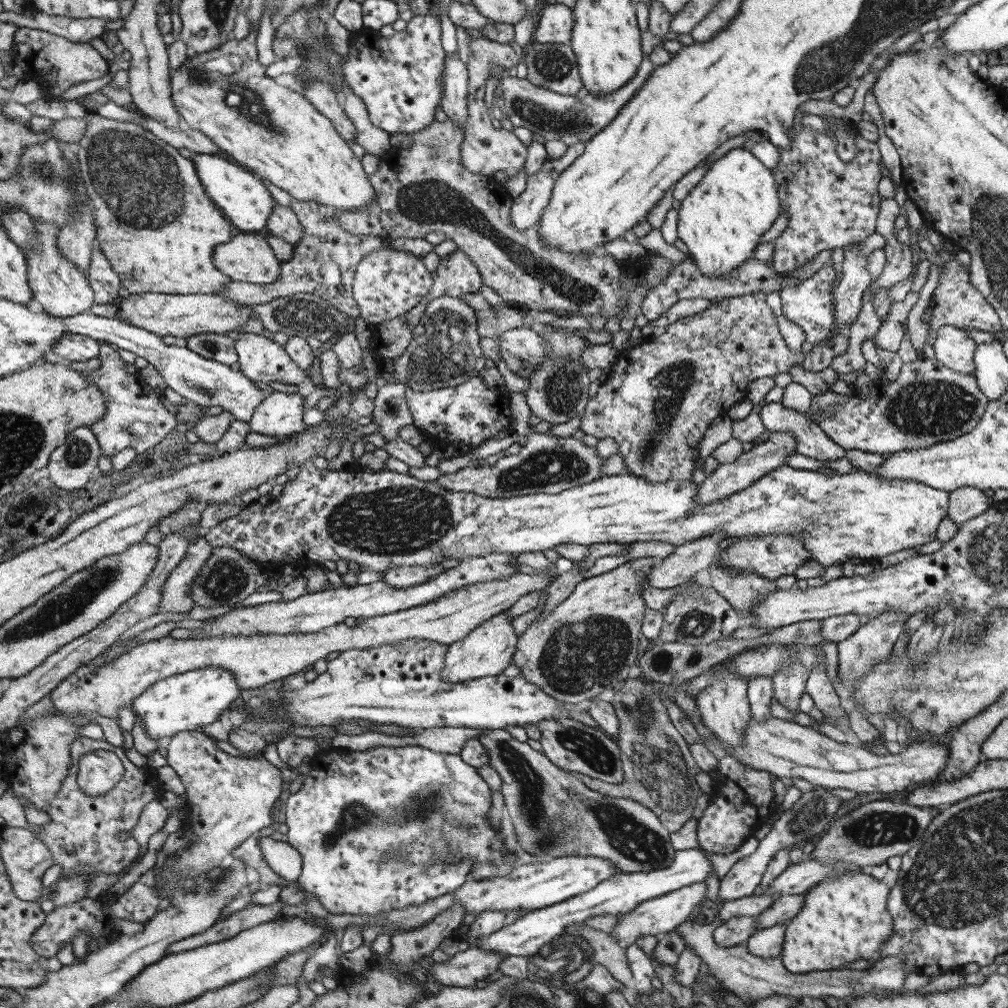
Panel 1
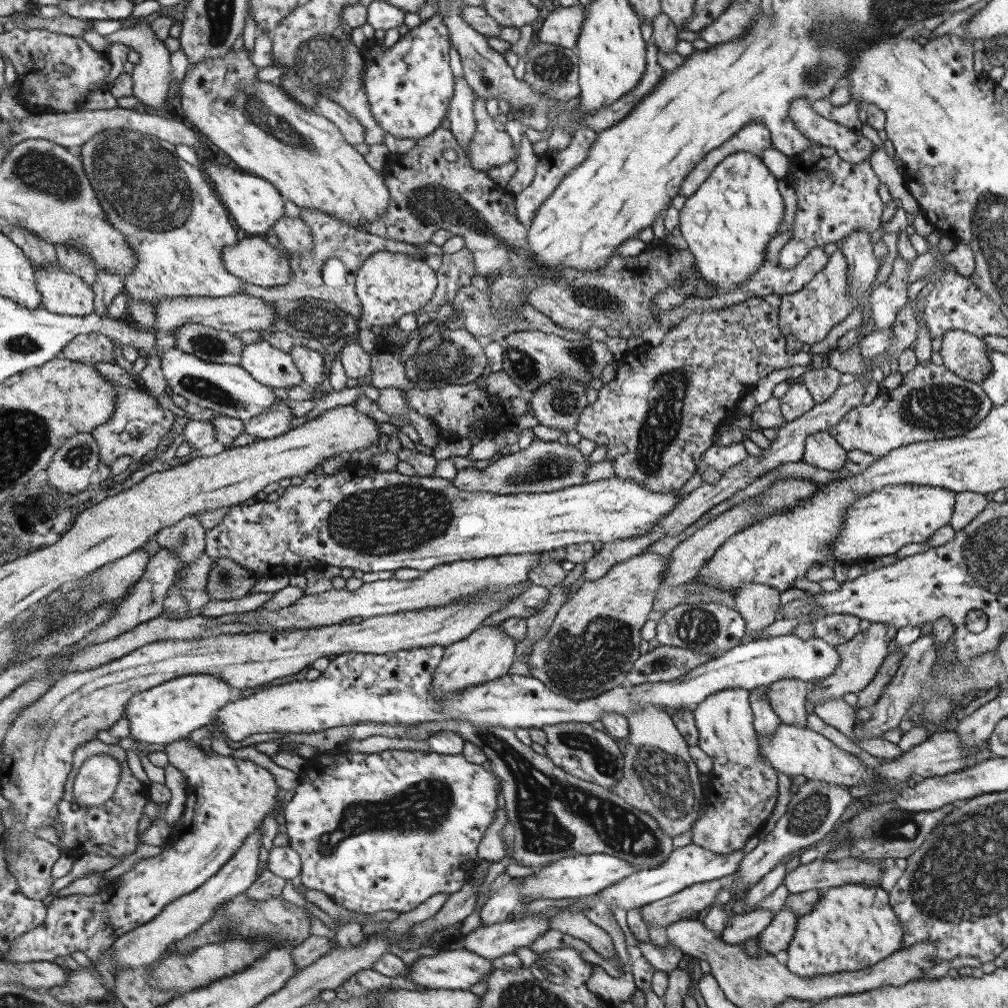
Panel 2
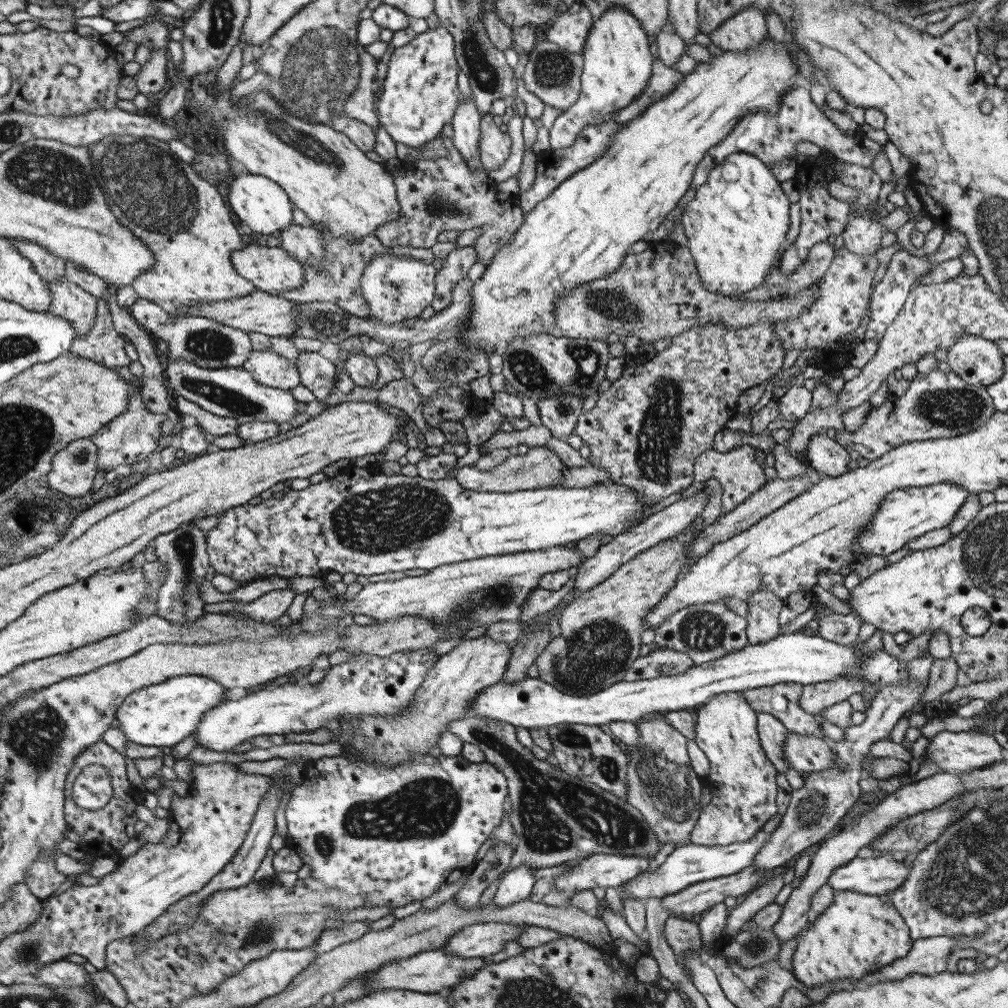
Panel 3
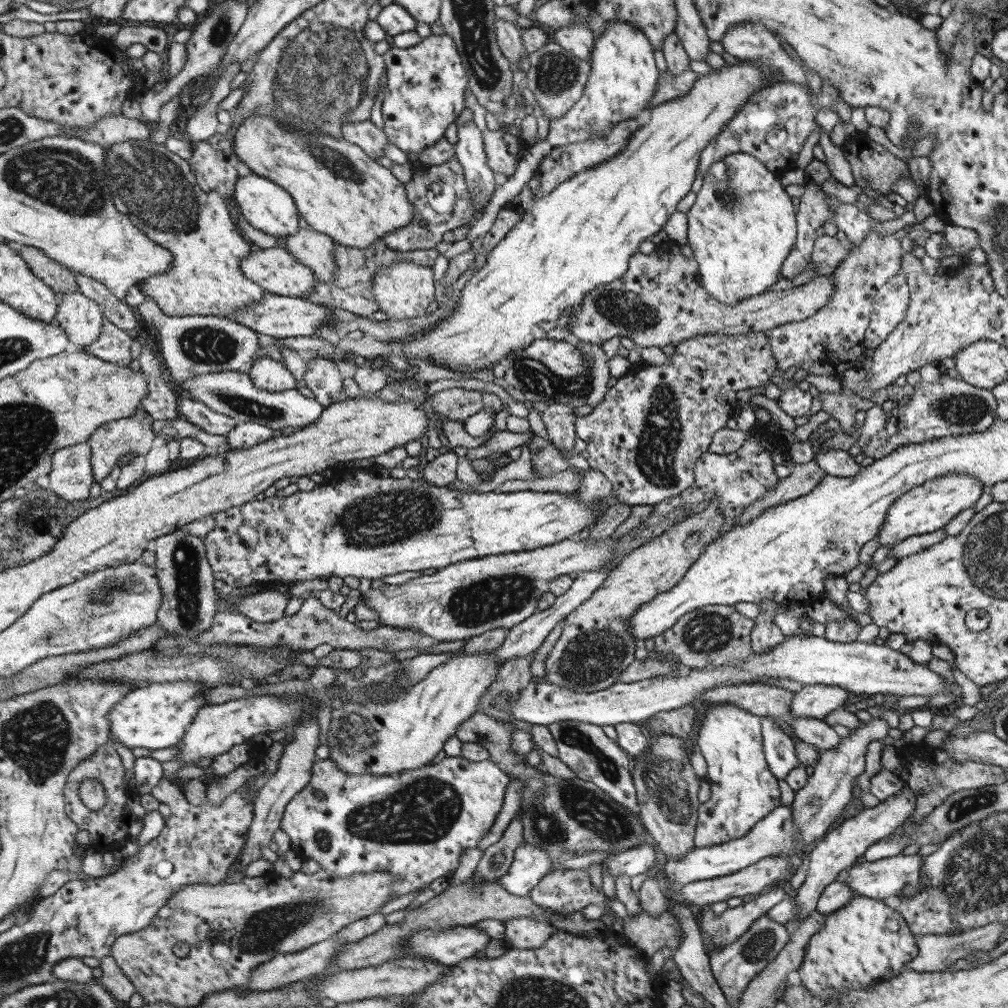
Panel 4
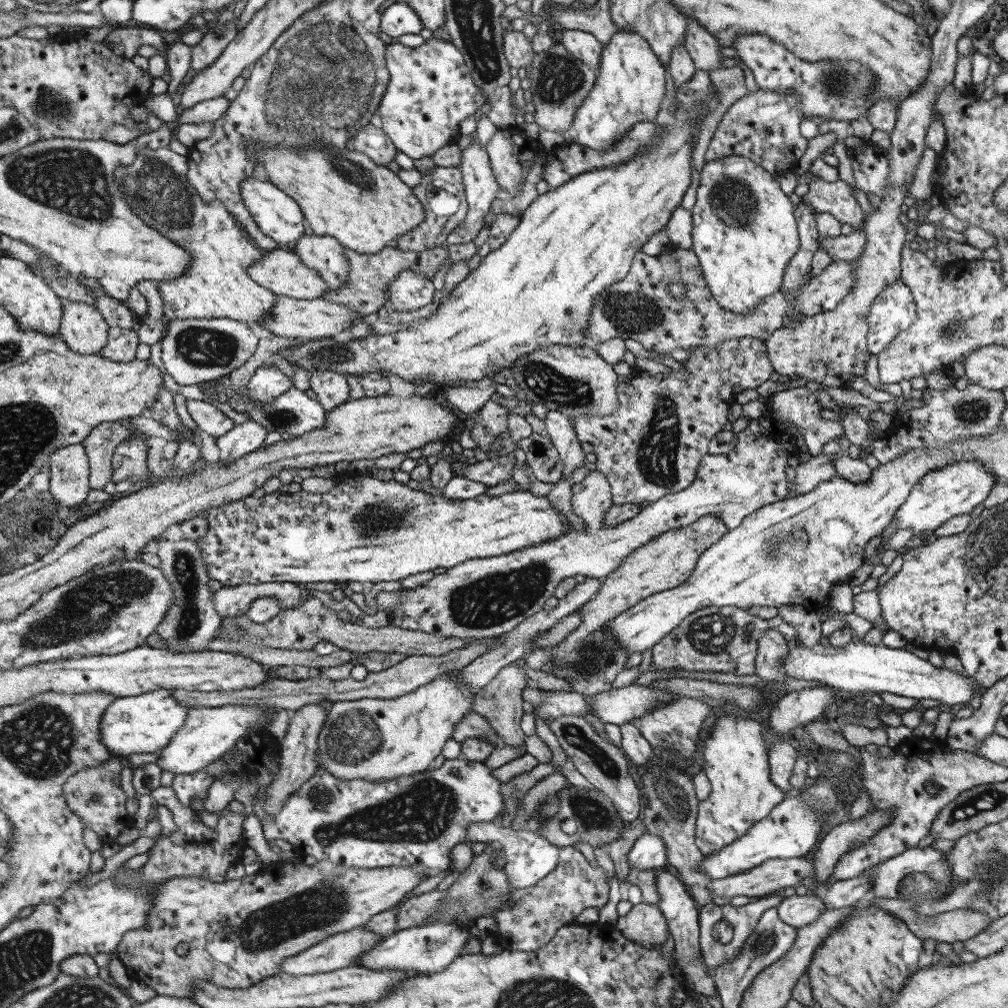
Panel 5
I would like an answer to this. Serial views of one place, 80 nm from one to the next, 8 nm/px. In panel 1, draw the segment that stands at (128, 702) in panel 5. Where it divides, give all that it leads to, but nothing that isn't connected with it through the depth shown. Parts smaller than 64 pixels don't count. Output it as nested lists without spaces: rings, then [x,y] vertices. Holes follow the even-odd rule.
[[[206,666],[157,680],[141,692],[130,707],[135,719],[142,720],[147,736],[163,744],[175,734],[213,723],[221,711],[239,696],[240,689],[229,671],[218,666]]]

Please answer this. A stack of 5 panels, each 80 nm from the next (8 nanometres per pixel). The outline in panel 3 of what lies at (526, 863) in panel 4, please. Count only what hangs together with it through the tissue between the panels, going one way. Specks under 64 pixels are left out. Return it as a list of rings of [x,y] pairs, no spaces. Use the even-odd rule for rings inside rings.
[[[520,864],[509,870],[497,883],[497,889],[492,896],[496,906],[509,906],[529,897],[533,883],[536,881],[531,875],[534,866]]]

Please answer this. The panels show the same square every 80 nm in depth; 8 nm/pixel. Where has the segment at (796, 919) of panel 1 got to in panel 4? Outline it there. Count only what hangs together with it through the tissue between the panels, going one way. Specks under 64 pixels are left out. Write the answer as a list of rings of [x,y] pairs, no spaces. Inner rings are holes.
[[[855,894],[841,908],[825,917],[824,925],[808,938],[802,954],[801,966],[797,968],[801,985],[815,998],[817,1004],[831,1001],[838,1005],[843,993],[869,989],[871,985],[896,977],[905,969],[905,964],[918,951],[917,937],[908,929],[903,917],[882,900]]]

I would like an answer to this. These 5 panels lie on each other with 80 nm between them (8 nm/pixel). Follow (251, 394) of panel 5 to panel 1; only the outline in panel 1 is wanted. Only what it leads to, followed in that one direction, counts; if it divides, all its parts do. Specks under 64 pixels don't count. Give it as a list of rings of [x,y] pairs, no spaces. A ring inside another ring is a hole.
[[[240,333],[234,341],[237,362],[235,367],[253,382],[294,384],[308,378],[305,371],[295,369],[284,350],[261,334]]]

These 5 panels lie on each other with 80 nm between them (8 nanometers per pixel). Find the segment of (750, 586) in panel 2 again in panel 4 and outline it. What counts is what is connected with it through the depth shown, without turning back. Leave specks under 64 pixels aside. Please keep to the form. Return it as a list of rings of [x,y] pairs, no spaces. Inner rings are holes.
[[[759,601],[760,613],[752,619],[754,625],[750,630],[750,650],[755,654],[766,653],[775,648],[783,639],[784,634],[774,623],[773,618],[780,603]]]

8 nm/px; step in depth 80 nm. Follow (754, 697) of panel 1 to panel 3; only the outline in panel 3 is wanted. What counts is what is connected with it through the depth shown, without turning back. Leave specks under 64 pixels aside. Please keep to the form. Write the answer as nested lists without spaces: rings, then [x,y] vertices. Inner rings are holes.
[[[756,712],[756,716],[757,735],[761,749],[775,771],[785,773],[788,767],[783,761],[783,744],[785,744],[784,740],[788,731],[771,714]]]

